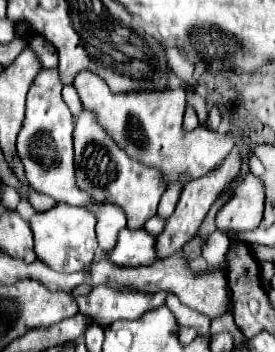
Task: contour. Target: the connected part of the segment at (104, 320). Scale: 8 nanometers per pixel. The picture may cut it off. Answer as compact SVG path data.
M105 285L89 291L87 295L79 295L77 303L79 303L79 313L87 315L89 321L95 321L99 325L109 325L117 319L137 319L141 317L141 313L149 311L149 309L157 309L159 305L165 303L167 299L167 291L159 291L159 293L139 293L139 291L113 291Z

